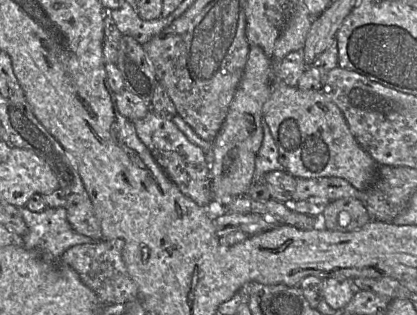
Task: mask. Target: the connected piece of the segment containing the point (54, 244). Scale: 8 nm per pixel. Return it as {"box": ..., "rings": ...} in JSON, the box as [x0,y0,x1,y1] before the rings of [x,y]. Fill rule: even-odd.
{"box":[19,207,94,262],"rings":[[[19,207],[19,211],[28,228],[23,236],[24,247],[38,253],[45,261],[57,262],[70,247],[94,241],[71,227],[65,207],[46,207],[41,212]]]}

